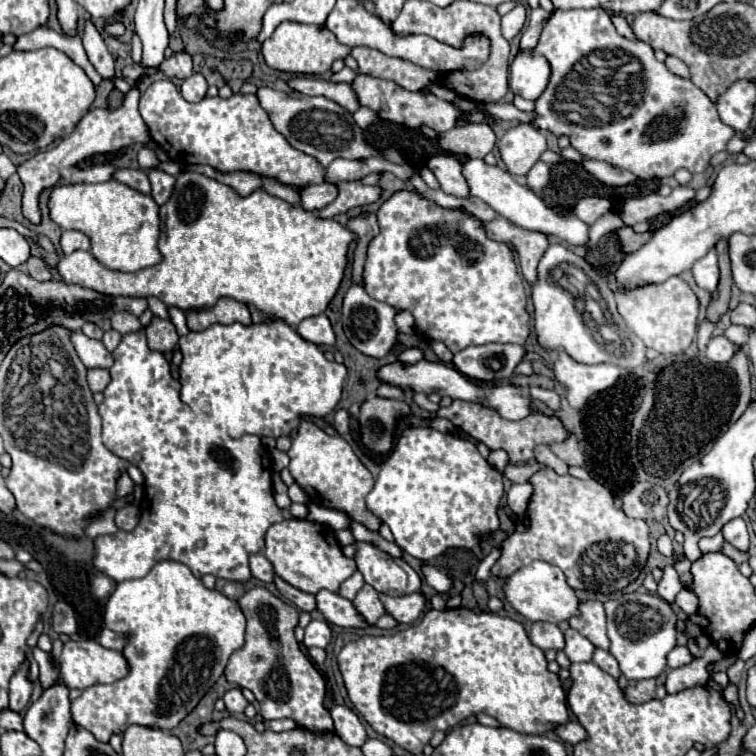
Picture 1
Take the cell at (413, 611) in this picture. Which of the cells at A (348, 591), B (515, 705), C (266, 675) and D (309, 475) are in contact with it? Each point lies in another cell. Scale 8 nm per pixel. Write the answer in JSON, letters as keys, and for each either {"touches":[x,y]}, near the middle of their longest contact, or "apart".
{"A":"apart","B":{"touches":[415,621]},"C":"apart","D":"apart"}

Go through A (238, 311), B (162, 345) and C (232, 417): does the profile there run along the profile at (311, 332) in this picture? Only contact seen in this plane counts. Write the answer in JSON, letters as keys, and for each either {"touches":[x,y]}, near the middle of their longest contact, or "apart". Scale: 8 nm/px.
{"A":"apart","B":"apart","C":{"touches":[304,337]}}

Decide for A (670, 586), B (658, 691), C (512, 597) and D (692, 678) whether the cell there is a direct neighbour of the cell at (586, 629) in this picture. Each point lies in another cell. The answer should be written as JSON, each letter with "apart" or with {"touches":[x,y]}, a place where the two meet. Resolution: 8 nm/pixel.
{"A":"apart","B":"apart","C":{"touches":[575,615]},"D":"apart"}

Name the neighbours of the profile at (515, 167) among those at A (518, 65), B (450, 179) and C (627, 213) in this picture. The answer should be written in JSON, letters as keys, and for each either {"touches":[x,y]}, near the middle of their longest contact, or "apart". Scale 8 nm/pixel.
{"A":"apart","B":"apart","C":"apart"}

